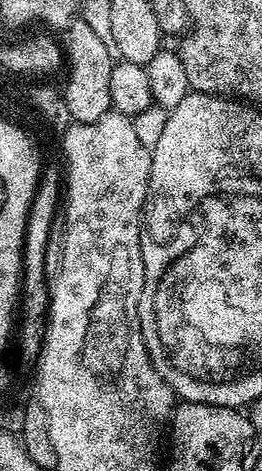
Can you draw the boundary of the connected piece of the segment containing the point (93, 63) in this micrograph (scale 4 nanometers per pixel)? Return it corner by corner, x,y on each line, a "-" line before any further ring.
75,17
64,28
64,34
69,38
68,44
64,46
64,63
68,68
65,72
67,75
64,104
69,118
76,123
100,121
100,117
104,117
112,109
108,93
108,77
112,77
115,60
108,53
104,41
100,41
100,36
92,30
92,25
88,25
88,21

